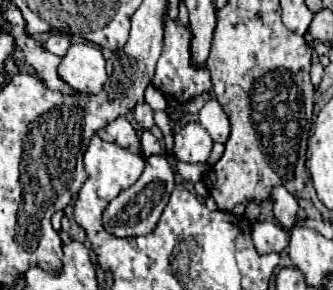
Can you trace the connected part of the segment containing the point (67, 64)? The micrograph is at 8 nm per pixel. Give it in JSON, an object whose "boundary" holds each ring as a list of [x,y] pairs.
{"boundary":[[[88,43],[72,45],[62,57],[58,73],[72,89],[88,95],[100,93],[108,79],[104,55],[98,47]]]}

